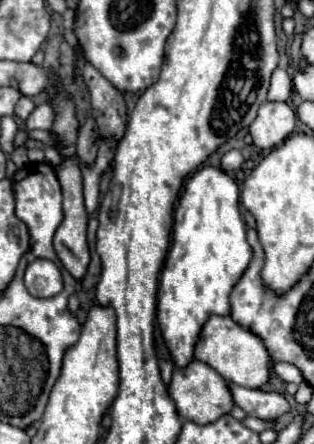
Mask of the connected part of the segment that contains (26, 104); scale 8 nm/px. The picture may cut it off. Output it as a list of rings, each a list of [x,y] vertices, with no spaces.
[[[22,97],[16,105],[16,117],[20,119],[28,119],[28,115],[34,111],[34,103],[30,97]]]

